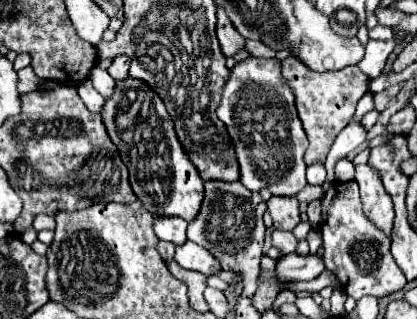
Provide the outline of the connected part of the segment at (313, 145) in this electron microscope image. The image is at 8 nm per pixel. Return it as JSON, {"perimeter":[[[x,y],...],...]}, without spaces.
{"perimeter":[[[295,56],[285,58],[281,64],[283,64],[283,76],[289,80],[289,84],[295,92],[297,112],[299,112],[299,118],[301,118],[303,128],[307,132],[307,138],[309,138],[305,162],[307,164],[325,162],[327,152],[331,150],[331,146],[335,142],[335,136],[353,118],[357,102],[367,92],[369,78],[357,66],[347,66],[343,70],[337,70],[337,72],[315,72],[315,70],[309,70]]]}

